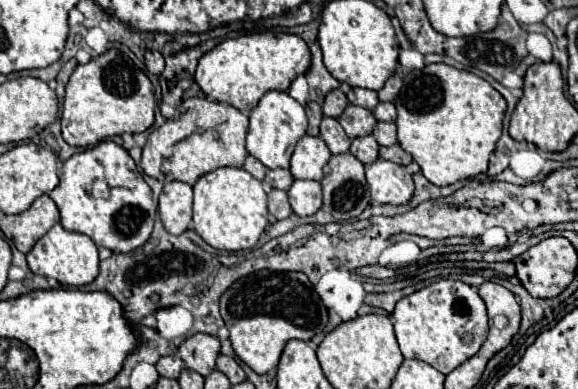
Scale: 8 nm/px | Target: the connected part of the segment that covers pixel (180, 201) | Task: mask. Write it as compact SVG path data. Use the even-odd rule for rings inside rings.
M168 182L160 194L158 214L170 234L182 234L192 224L192 186Z

